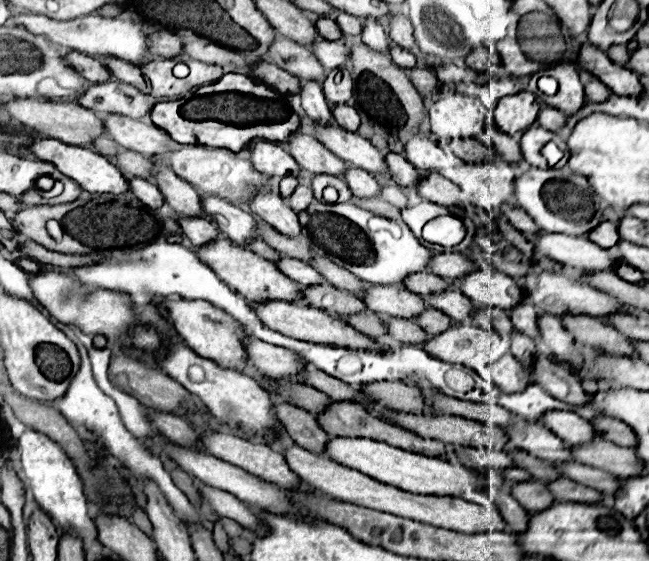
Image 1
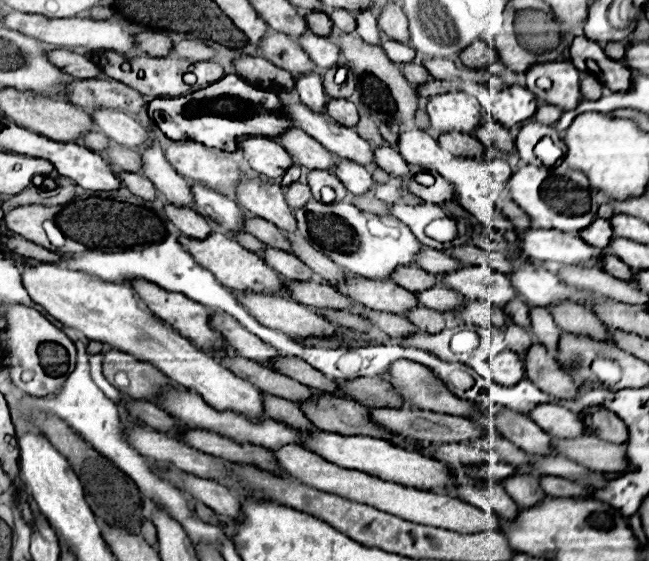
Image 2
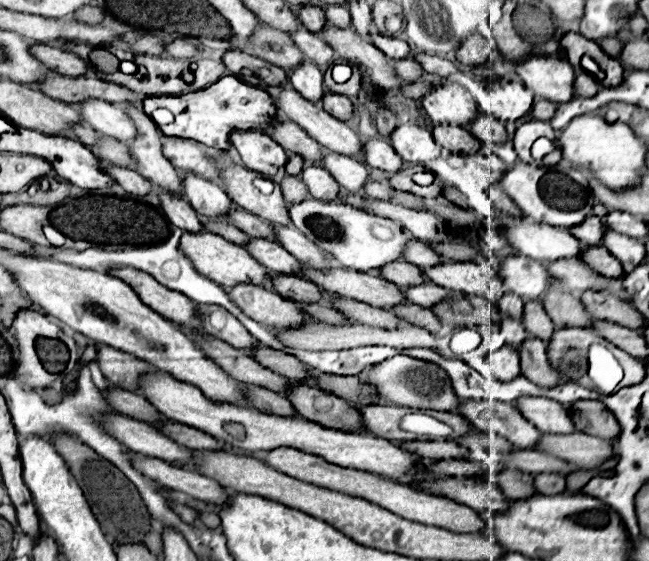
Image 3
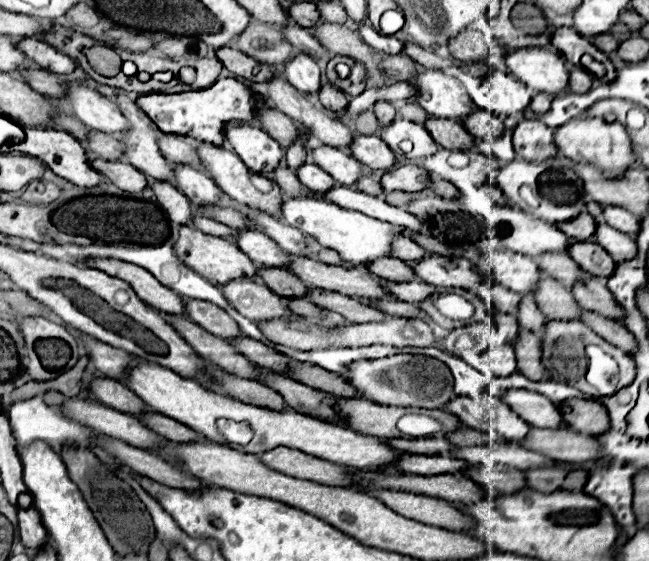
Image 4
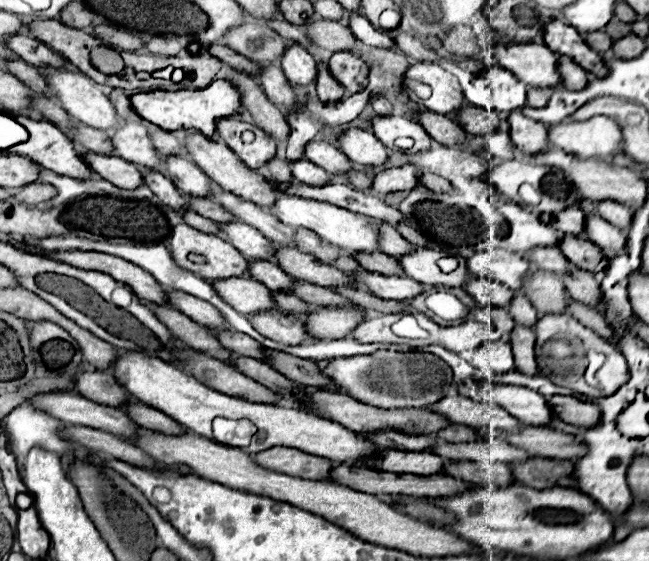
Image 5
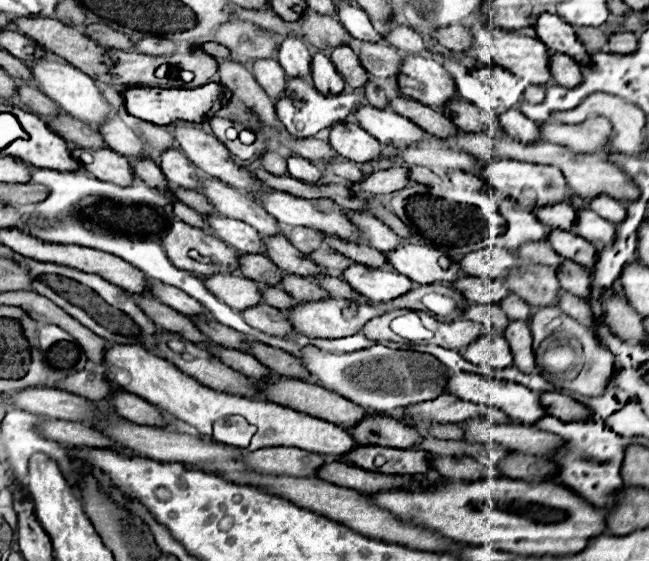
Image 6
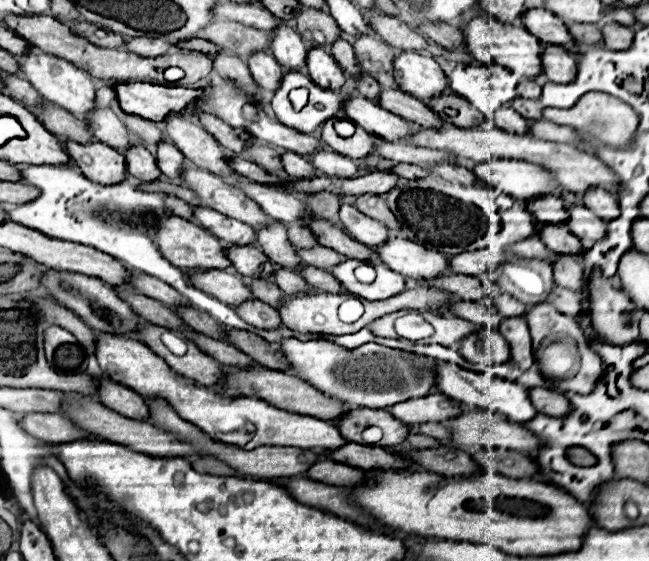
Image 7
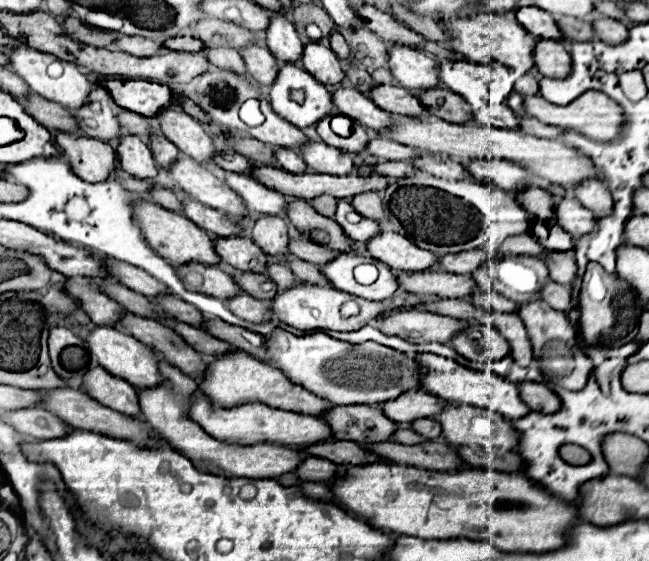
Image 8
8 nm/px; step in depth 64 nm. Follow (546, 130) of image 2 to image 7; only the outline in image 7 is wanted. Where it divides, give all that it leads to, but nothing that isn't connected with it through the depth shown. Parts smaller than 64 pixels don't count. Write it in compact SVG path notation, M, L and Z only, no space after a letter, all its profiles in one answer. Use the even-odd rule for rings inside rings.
M498 108L496 114L494 114L494 122L496 126L502 126L502 130L514 130L514 134L524 134L528 132L528 126L530 126L530 120L522 118L514 108Z

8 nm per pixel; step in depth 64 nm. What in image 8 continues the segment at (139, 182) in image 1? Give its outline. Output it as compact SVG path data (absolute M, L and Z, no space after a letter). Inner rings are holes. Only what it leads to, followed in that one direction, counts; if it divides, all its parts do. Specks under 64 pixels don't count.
M56 132L54 140L62 156L68 160L72 172L86 182L106 180L120 168L114 148L106 142L86 136L74 136L68 132Z

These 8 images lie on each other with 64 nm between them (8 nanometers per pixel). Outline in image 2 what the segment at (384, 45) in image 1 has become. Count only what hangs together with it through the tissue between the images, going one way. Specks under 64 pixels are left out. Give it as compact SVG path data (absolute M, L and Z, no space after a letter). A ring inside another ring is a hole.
M372 10L356 12L356 32L364 38L364 42L380 46L380 30L376 26L376 14Z

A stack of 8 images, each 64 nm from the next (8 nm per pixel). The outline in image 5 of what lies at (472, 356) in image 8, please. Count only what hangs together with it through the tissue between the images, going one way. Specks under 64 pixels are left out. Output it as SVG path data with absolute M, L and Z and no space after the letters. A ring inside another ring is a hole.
M502 340L484 342L480 348L474 350L474 358L478 362L484 362L486 366L490 366L496 374L514 370L514 358L512 358L510 344L502 342Z

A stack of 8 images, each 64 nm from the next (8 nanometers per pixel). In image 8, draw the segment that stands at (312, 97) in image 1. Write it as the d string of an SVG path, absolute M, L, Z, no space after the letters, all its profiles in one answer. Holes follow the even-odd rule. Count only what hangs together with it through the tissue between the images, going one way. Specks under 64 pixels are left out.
M274 12L270 18L270 26L266 28L266 46L276 58L286 58L286 62L300 60L304 50L294 26L280 12Z

